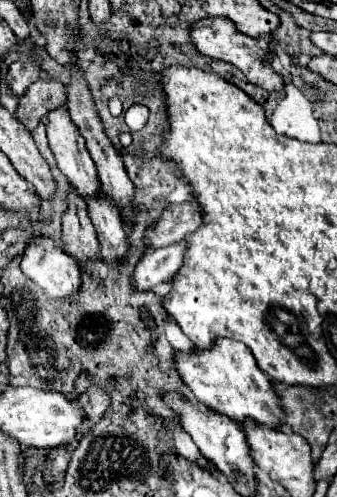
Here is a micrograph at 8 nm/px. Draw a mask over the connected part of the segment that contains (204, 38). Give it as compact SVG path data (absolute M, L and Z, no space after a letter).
M202 18L202 22L196 22L192 26L190 38L192 38L196 50L202 56L208 56L208 58L214 58L214 60L224 60L224 62L234 64L238 70L242 70L246 74L246 78L252 84L262 86L266 90L280 90L284 86L282 84L282 78L270 66L270 60L274 56L276 42L272 38L268 38L268 34L262 34L258 38L252 38L252 36L246 36L246 34L238 32L236 26L234 26L234 22L230 22L226 18Z

